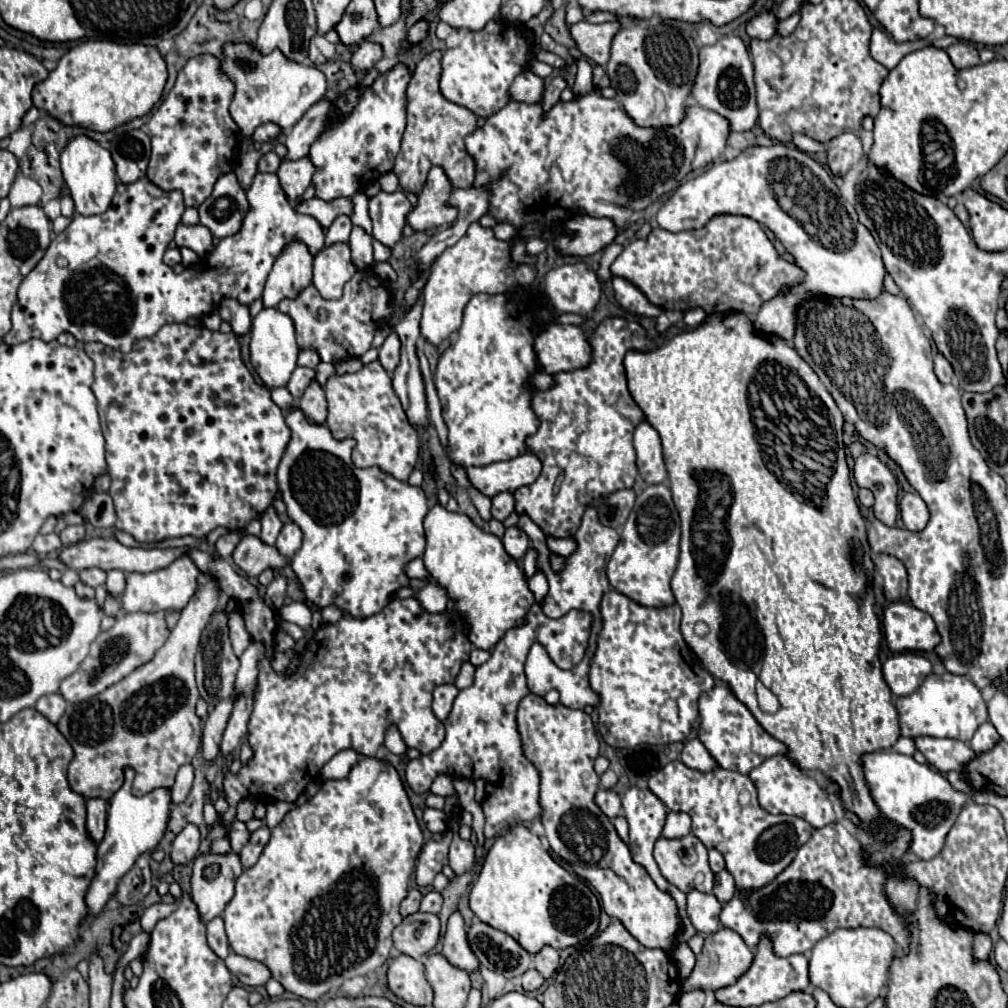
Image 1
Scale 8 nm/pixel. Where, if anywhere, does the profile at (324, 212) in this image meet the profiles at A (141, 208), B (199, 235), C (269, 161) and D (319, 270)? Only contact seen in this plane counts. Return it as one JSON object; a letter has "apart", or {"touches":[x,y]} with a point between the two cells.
{"A":{"touches":[311,216]},"B":"apart","C":"apart","D":"apart"}

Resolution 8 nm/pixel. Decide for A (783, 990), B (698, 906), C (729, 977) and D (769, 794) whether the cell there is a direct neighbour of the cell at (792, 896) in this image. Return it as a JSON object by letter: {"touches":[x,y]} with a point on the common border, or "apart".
{"A":{"touches":[773,951]},"B":{"touches":[719,915]},"C":{"touches":[738,935]},"D":{"touches":[826,824]}}

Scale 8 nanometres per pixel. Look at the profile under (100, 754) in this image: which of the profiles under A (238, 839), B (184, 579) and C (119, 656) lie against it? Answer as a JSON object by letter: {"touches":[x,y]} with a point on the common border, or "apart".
{"A":"apart","B":{"touches":[194,592]},"C":{"touches":[123,677]}}

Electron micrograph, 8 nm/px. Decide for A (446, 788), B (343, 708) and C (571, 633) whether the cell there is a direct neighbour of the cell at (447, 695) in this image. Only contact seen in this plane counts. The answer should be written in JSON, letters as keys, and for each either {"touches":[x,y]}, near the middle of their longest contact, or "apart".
{"A":"apart","B":{"touches":[431,700]},"C":{"touches":[452,706]}}

